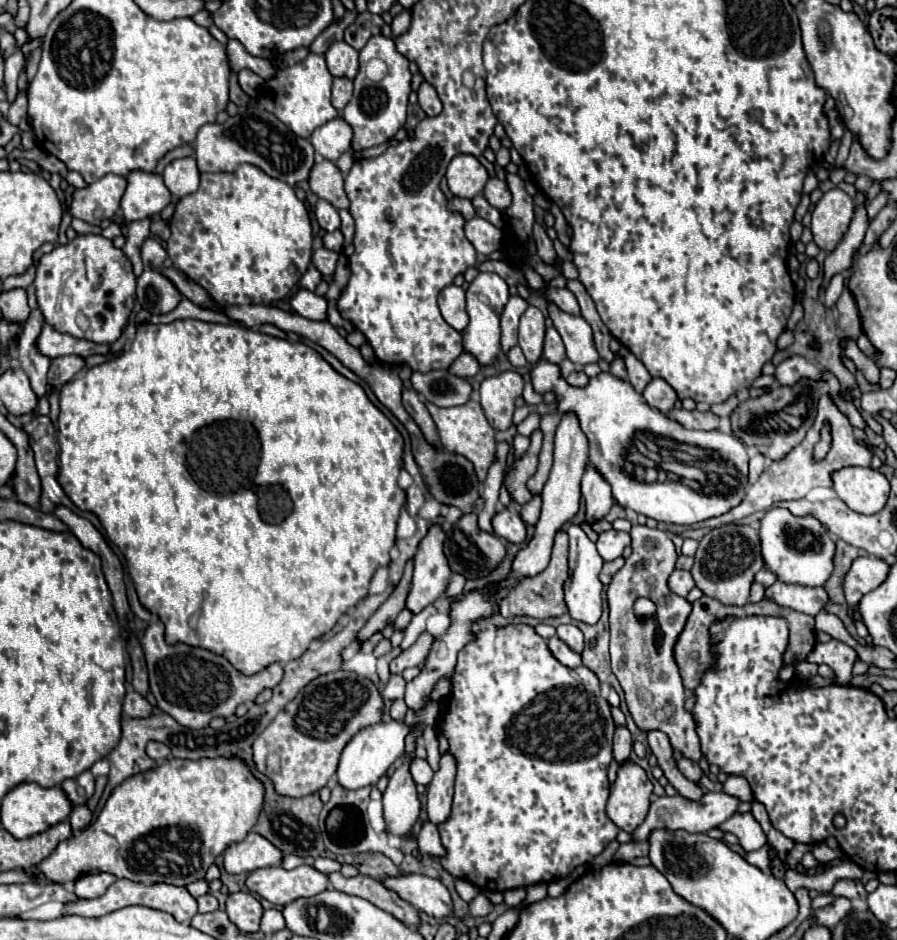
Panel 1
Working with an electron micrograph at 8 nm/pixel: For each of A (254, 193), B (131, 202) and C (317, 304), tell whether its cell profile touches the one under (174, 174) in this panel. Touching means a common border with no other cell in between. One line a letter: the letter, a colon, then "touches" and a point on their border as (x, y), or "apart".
A: touches (194, 191)
B: touches (167, 188)
C: apart

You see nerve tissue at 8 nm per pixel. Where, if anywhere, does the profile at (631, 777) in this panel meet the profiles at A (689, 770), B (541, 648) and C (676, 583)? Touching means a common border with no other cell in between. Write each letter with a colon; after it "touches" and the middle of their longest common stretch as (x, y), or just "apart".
A: apart
B: touches (607, 814)
C: apart

